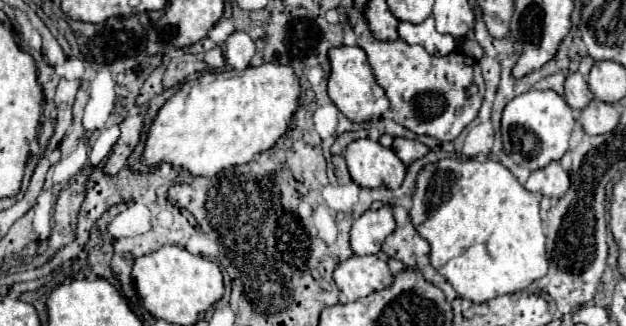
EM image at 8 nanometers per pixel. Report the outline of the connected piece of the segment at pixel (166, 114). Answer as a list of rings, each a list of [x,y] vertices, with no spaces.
[[[264,63],[260,67],[246,67],[242,71],[212,71],[204,73],[198,79],[192,79],[182,85],[182,89],[172,95],[164,107],[158,111],[156,119],[150,125],[146,147],[144,147],[144,163],[146,165],[162,165],[170,163],[176,167],[188,169],[192,175],[216,175],[222,169],[242,165],[254,159],[276,145],[276,141],[290,131],[292,115],[300,107],[300,77],[294,73],[290,65],[280,63]]]

